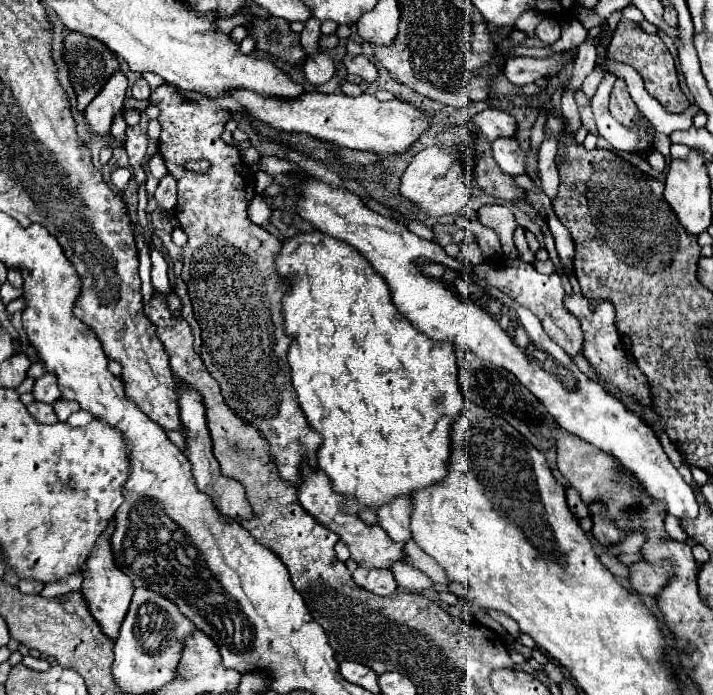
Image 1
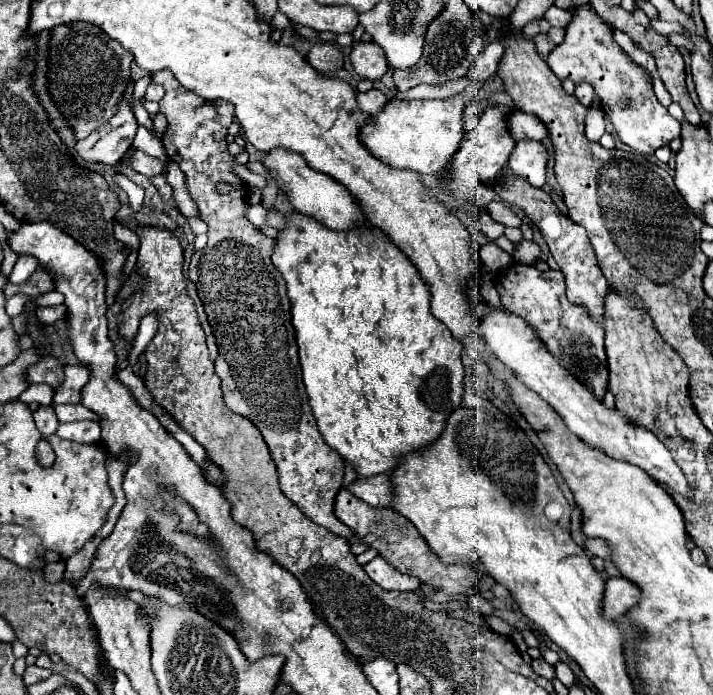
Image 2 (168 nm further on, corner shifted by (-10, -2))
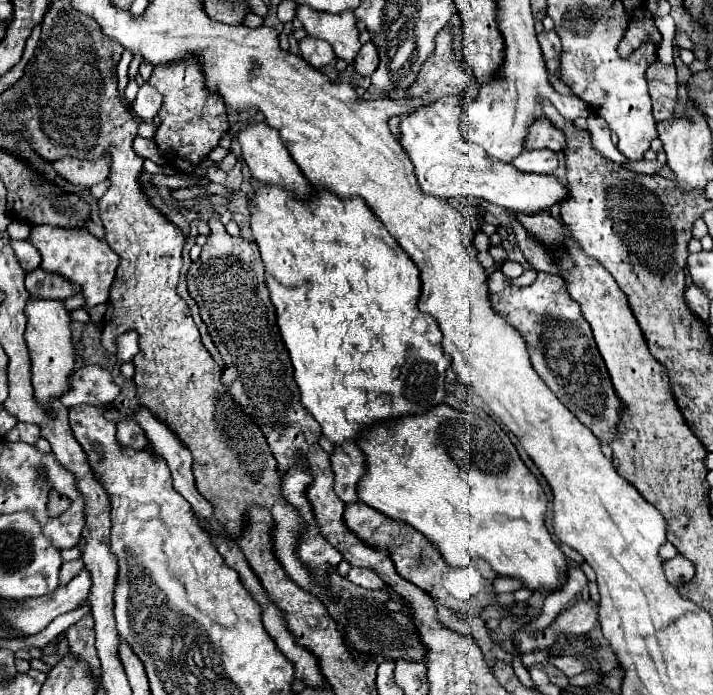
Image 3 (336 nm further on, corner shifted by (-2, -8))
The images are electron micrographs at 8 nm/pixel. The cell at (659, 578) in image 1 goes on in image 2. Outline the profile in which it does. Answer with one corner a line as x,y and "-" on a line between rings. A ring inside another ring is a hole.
611,577
607,579
607,591
605,591
605,607
603,613
609,619
617,619
625,615
631,607
635,607
641,599
639,585
631,585
631,581
623,577

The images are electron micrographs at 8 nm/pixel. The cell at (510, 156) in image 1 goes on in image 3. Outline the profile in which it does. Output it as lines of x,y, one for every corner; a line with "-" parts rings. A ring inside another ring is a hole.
525,149
519,157
513,159
513,165
525,173
553,173
559,165
559,159
551,149
537,149
537,151

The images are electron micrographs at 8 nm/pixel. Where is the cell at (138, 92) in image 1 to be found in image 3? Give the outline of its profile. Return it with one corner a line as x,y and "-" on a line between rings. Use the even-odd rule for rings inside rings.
145,83
145,85
139,89
139,93
137,93
135,101
131,103
131,107
135,109
135,113
137,113
141,119
151,121
151,119
157,115
159,107
161,107
161,101
163,101
161,93
157,93
155,87
151,87
151,85

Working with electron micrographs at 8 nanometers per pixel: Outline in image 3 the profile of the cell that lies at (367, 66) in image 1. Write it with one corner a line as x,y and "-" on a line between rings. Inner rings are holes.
365,43
355,59
355,71
359,75
371,75
379,65
379,55
377,55
377,49
373,43

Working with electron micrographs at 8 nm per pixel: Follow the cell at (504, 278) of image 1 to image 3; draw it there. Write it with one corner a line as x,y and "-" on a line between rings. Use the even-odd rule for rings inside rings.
539,273
539,277
535,279
535,283
527,285
527,287
505,287
499,293
491,295
491,303
495,307
497,313
501,313
507,321
511,321
511,325
515,329
519,329
519,333
525,337
527,341
527,351
531,355
531,363
535,367
535,371
539,373
539,377
547,383
547,387
559,397
559,401
585,425
593,431
593,435
601,441
601,443
609,443
611,441
611,433
617,433
617,425
621,421
621,411
623,411
623,403
619,403
617,393
613,389
611,377
607,373
607,367
597,351
597,345
593,341
593,333
589,323
583,319
579,303
571,299
571,295
567,293
565,281
559,275
551,275
551,273

